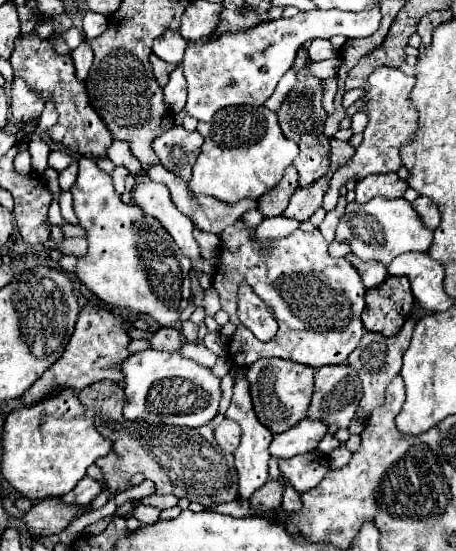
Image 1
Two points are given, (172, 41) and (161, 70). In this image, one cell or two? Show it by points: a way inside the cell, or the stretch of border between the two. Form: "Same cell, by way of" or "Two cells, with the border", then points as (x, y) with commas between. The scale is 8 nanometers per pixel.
Two cells, with the border (152, 54), (155, 54), (155, 56), (158, 56), (161, 60), (164, 60), (169, 64), (174, 64), (176, 67)

